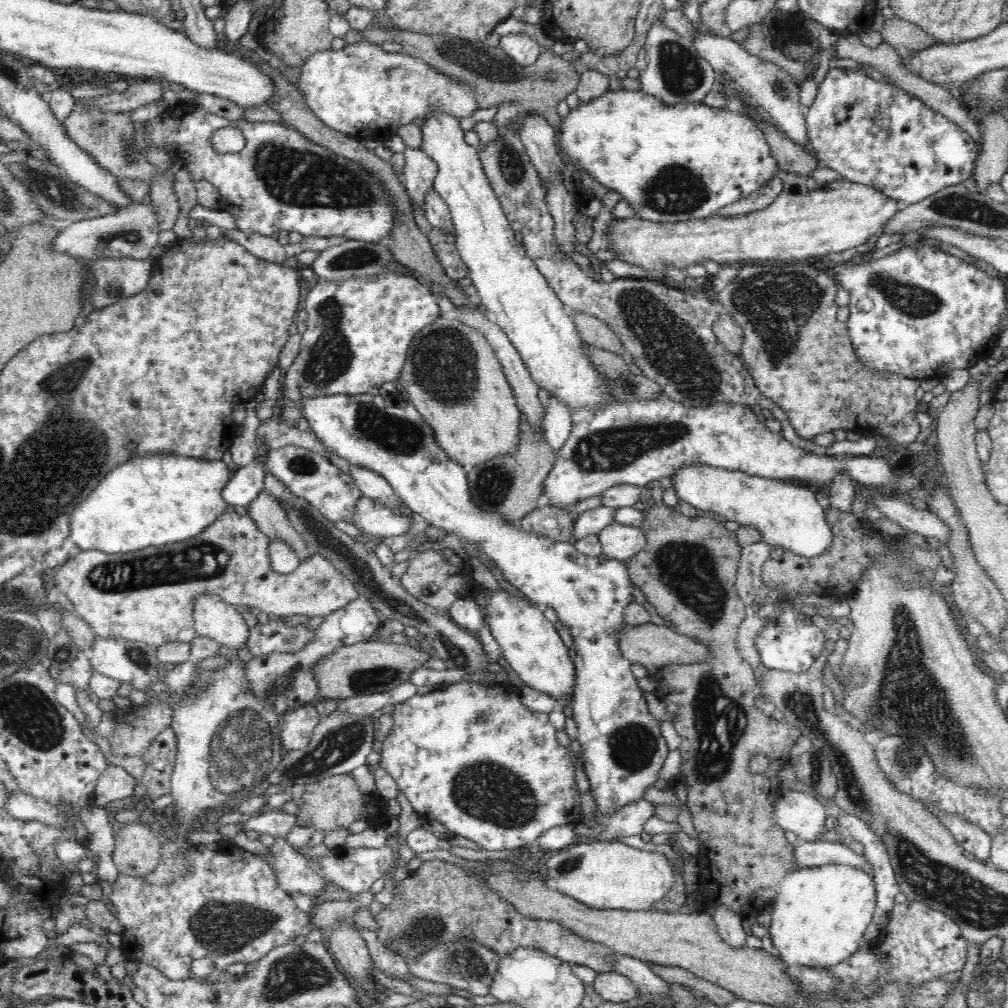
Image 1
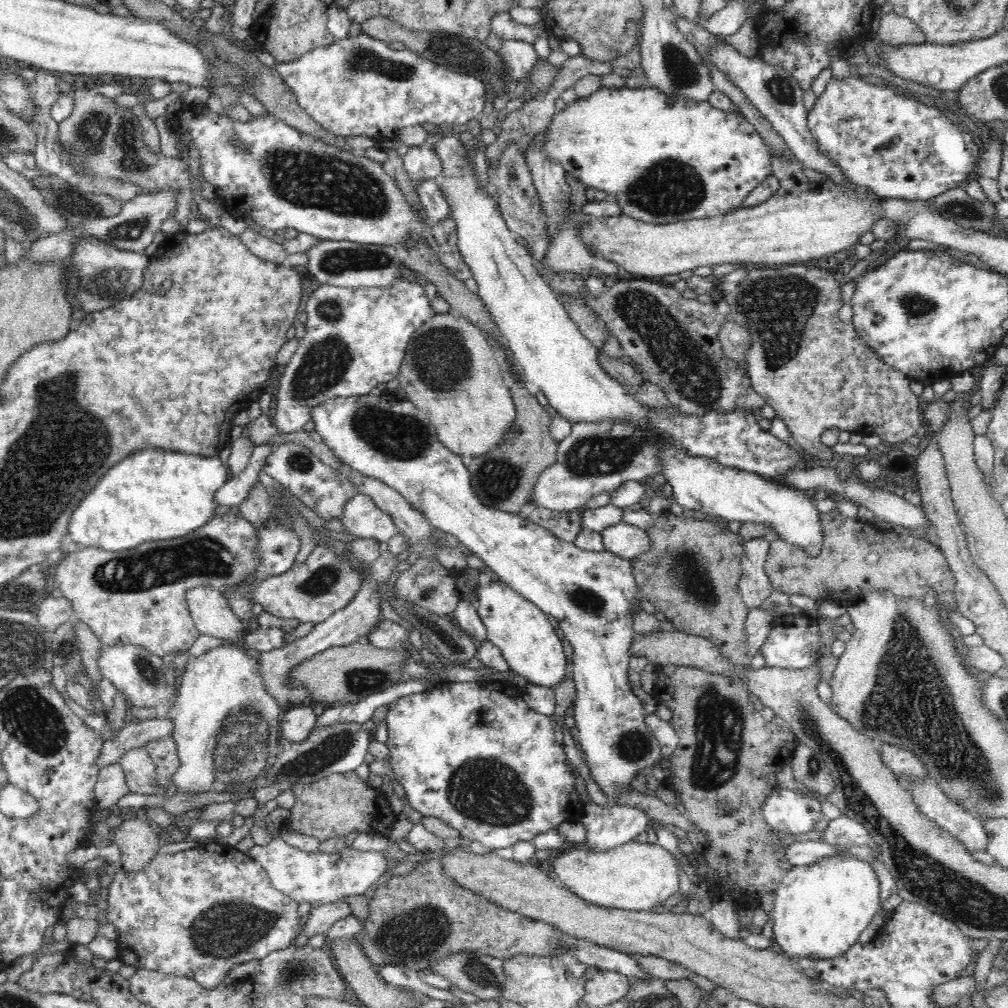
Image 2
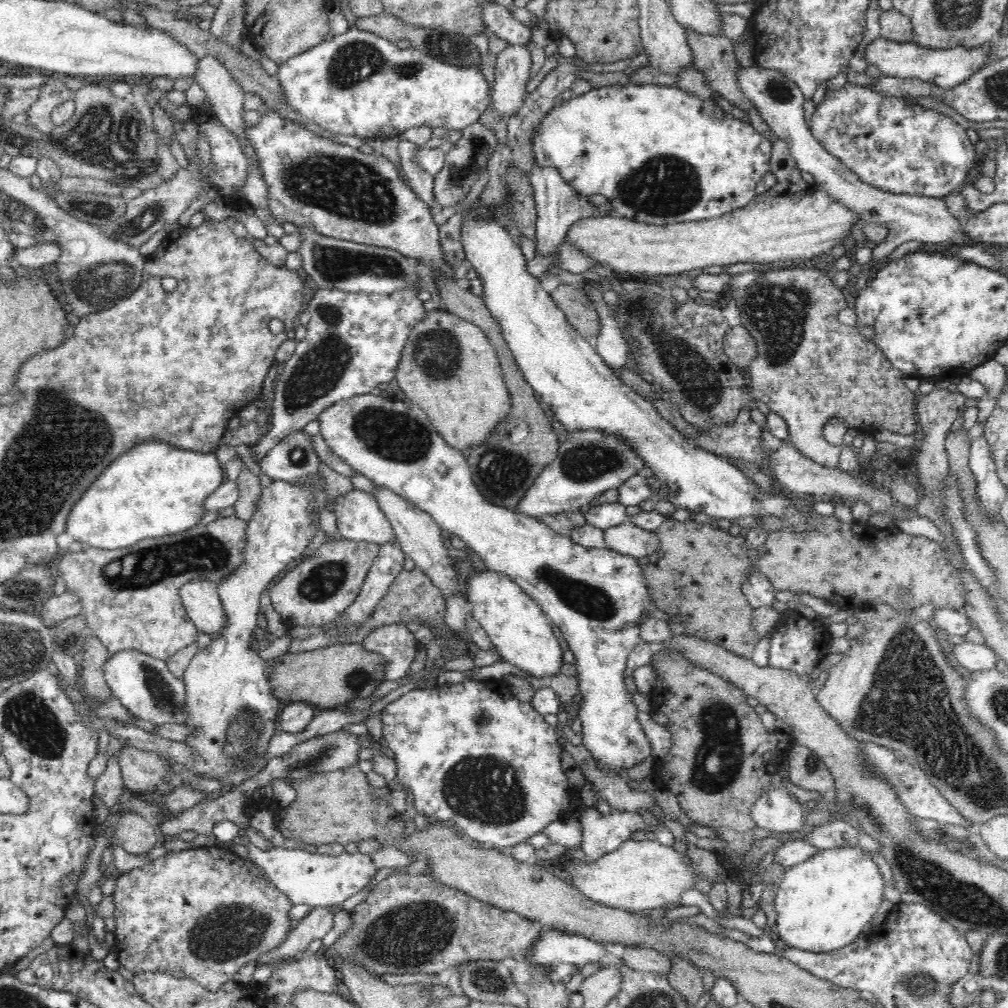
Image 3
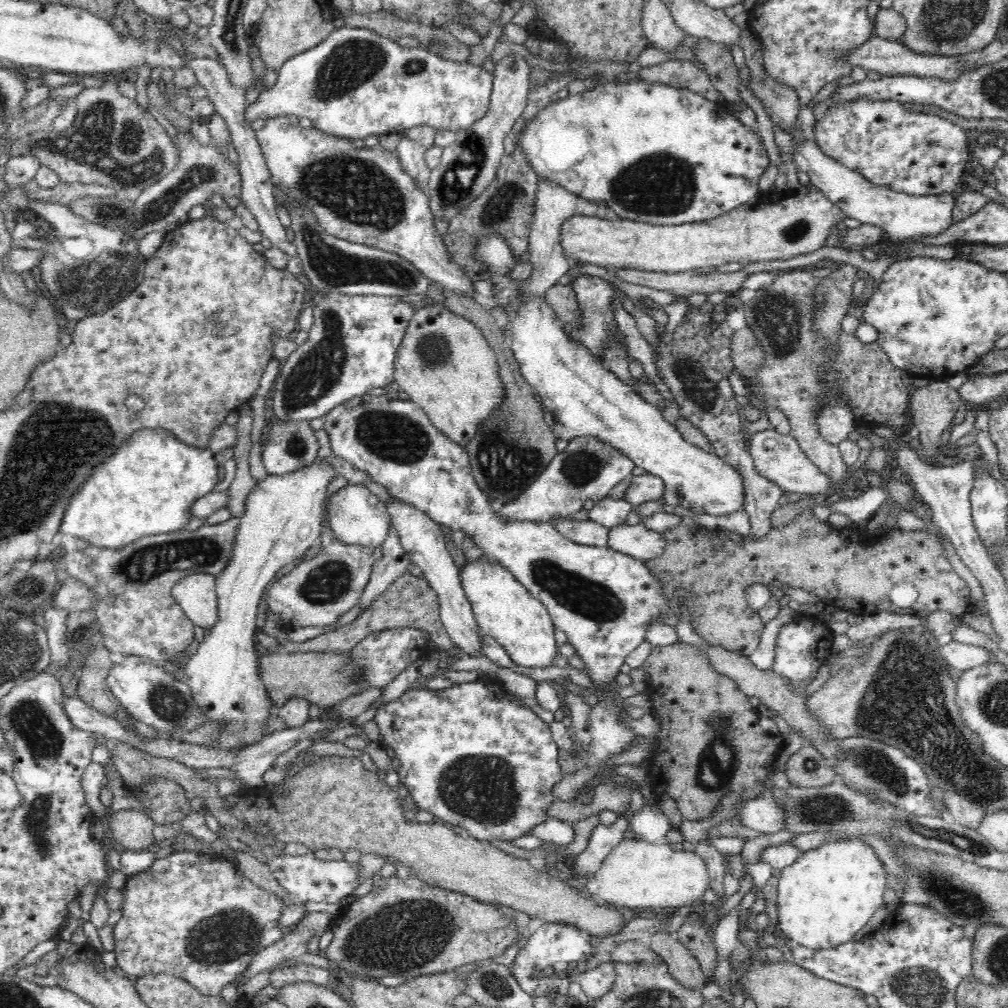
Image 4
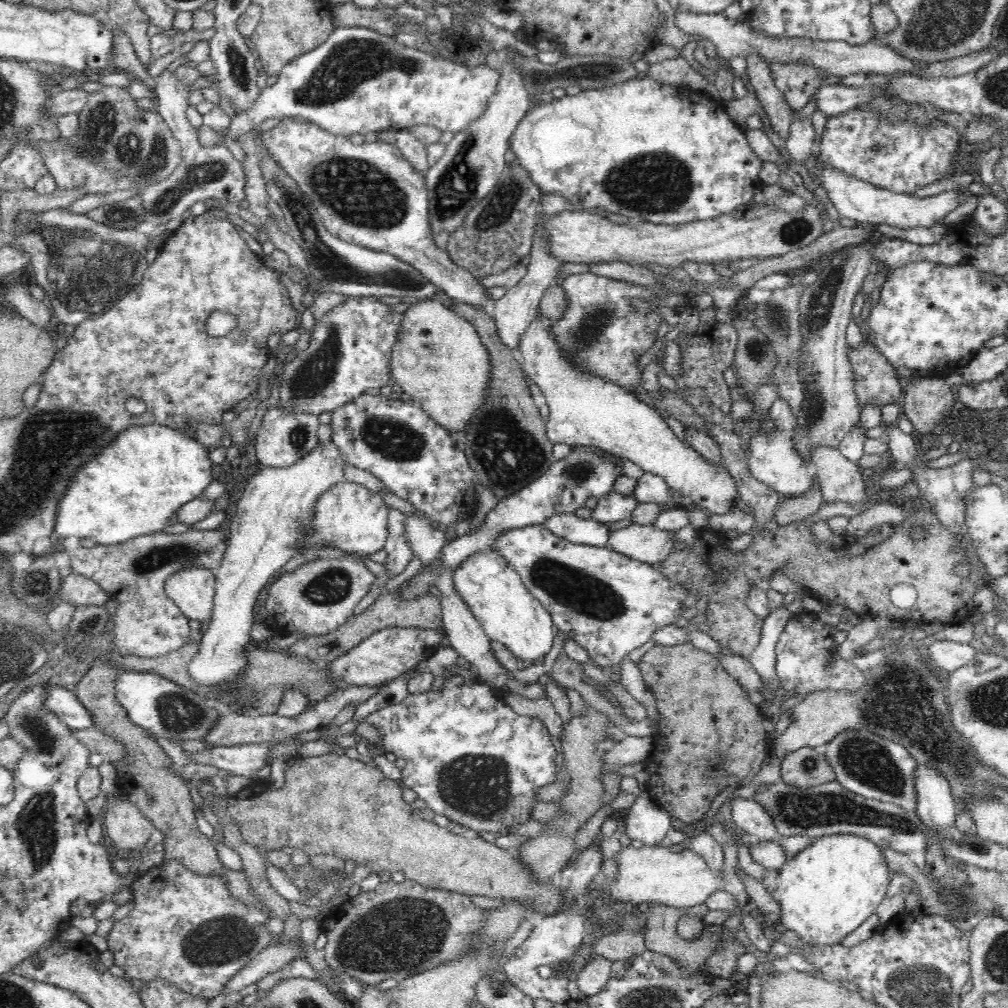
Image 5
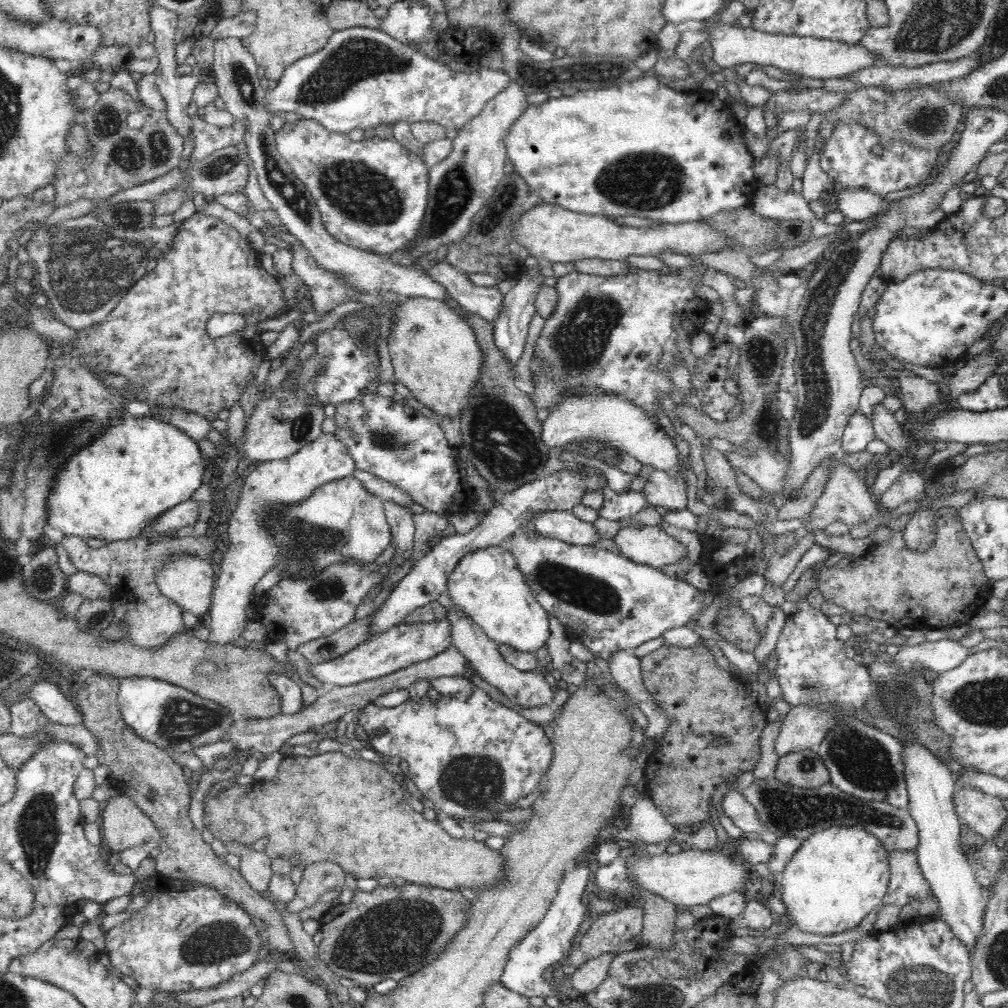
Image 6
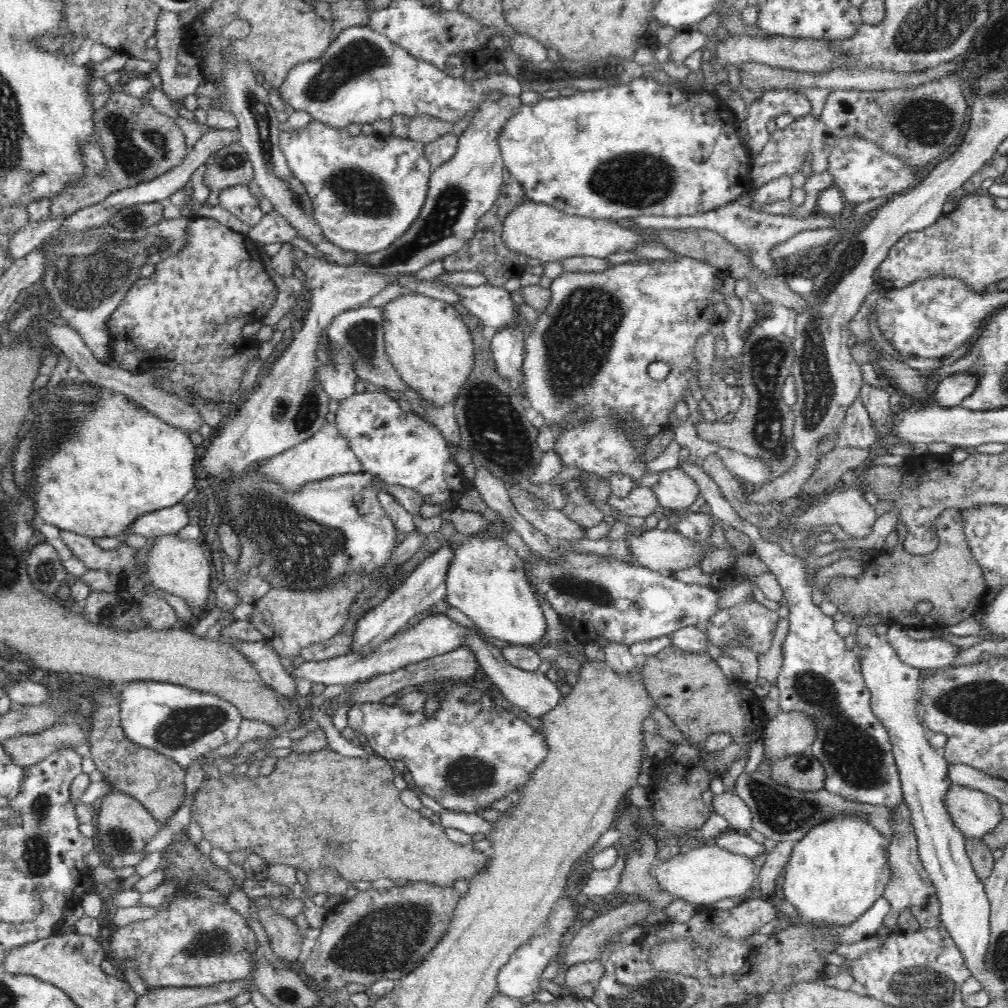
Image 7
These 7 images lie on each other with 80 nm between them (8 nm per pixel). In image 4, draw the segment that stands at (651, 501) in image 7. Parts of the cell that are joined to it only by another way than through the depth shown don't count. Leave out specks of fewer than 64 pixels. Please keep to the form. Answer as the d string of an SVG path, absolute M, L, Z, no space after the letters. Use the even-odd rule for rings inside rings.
M606 496L595 502L593 508L589 510L589 518L610 530L623 525L632 507L633 504L625 498Z

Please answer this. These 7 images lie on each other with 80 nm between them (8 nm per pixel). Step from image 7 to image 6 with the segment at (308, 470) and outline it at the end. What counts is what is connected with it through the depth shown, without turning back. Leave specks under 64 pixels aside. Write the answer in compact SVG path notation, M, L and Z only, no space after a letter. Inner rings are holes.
M335 433L320 434L316 440L303 445L295 454L286 459L264 461L243 481L240 500L232 516L229 518L229 549L225 553L220 573L216 573L216 583L210 610L212 633L209 642L230 644L232 640L242 643L240 630L244 630L246 622L246 606L250 604L250 596L258 580L274 568L278 560L278 548L274 538L266 531L262 520L266 520L269 512L276 512L286 504L296 504L310 496L310 492L320 484L353 476L356 462L350 455L346 445L336 437Z

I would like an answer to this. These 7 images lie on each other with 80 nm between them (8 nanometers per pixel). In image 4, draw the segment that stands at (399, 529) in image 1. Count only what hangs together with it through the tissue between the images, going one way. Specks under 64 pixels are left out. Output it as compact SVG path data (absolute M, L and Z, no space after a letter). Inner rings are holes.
M350 484L338 489L328 496L322 514L323 524L327 524L327 532L331 532L341 544L345 546L362 546L378 548L382 547L389 534L391 516L386 503L380 501L380 497L372 493L363 484Z

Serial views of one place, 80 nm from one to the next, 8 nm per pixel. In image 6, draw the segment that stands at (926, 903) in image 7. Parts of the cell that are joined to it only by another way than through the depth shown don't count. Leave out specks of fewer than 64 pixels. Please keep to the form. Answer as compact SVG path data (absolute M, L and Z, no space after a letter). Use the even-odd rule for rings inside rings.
M916 848L889 851L891 880L883 899L883 905L908 906L910 902L924 903L934 896L919 866Z

